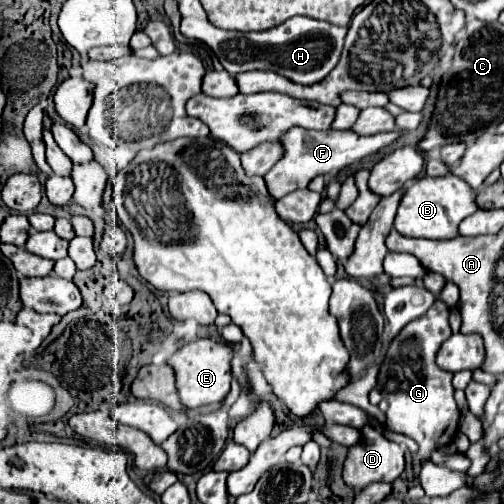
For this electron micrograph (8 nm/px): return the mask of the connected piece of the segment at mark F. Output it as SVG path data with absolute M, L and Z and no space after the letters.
M289 128L281 136L281 144L285 148L283 158L265 174L267 190L269 194L279 200L285 194L307 188L307 184L319 176L319 174L335 174L343 170L345 166L353 166L375 154L377 150L389 146L395 142L399 132L385 132L375 136L355 136L353 132L341 132L341 130L305 130L305 128Z

